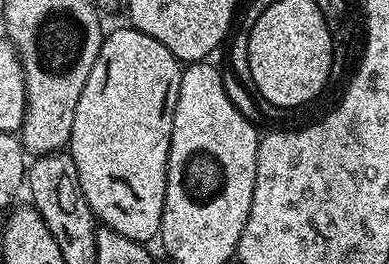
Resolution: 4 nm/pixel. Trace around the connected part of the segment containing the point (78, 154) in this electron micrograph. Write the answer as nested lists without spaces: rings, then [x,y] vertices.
[[[124,25],[118,31],[104,36],[99,49],[99,57],[95,57],[95,65],[91,65],[91,73],[87,73],[87,85],[83,85],[83,93],[79,93],[79,105],[75,105],[75,122],[71,124],[71,137],[67,154],[75,161],[75,169],[79,173],[79,185],[83,185],[83,197],[87,197],[87,205],[91,205],[93,214],[104,226],[115,229],[115,233],[123,233],[123,237],[131,237],[137,243],[148,244],[149,239],[156,240],[161,233],[161,218],[163,217],[163,201],[167,189],[167,161],[171,149],[171,129],[175,117],[175,105],[179,97],[182,64],[155,37],[147,37],[147,33],[138,31],[132,25]]]

